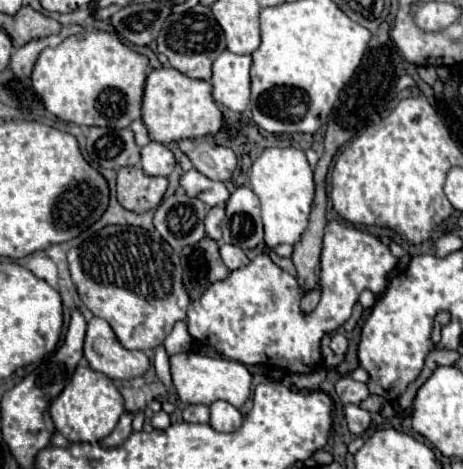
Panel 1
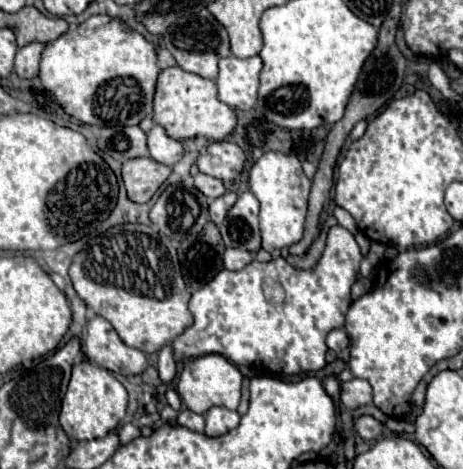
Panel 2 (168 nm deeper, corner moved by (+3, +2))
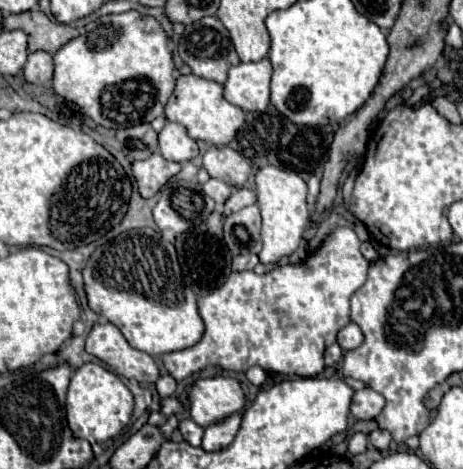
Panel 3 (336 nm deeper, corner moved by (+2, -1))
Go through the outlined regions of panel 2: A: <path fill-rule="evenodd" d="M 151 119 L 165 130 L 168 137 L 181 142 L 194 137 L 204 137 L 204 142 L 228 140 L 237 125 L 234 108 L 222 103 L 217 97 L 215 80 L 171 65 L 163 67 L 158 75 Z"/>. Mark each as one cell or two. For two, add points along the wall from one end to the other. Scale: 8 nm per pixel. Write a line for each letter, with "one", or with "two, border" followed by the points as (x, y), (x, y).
A: one

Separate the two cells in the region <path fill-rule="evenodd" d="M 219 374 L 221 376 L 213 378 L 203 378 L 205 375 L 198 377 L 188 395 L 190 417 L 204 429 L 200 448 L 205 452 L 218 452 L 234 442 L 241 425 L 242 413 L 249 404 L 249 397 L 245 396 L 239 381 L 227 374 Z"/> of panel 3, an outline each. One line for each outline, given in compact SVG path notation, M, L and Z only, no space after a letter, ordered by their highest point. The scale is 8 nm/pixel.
M227 374L203 378L201 375L190 388L188 411L191 419L205 429L223 422L232 414L240 414L249 404L239 381Z
M242 413L232 414L223 422L205 428L200 448L203 448L205 452L218 452L218 450L228 448L236 438L241 419Z

